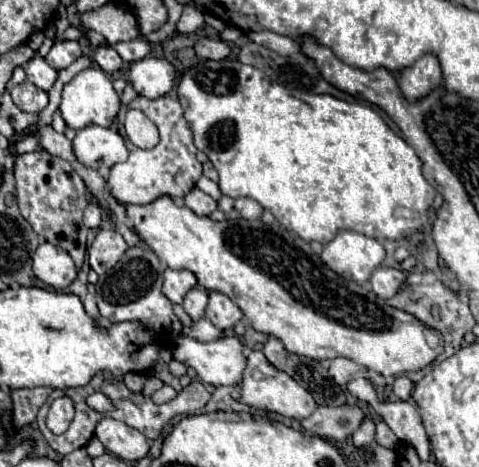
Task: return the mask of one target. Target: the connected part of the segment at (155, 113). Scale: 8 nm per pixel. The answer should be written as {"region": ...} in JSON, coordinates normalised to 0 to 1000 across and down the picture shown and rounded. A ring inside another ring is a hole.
{"region":[[[288,206],[284,214],[276,214],[267,227],[255,227],[246,253],[242,253],[242,270],[251,291],[259,296],[259,308],[271,321],[271,334],[263,347],[255,351],[238,351],[230,360],[230,381],[225,381],[225,407],[230,415],[251,433],[251,437],[313,437],[334,420],[355,420],[355,424],[384,424],[388,411],[397,411],[413,381],[422,377],[422,351],[409,343],[409,313],[401,304],[401,283],[392,274],[392,261],[384,257],[380,244],[380,227],[367,210],[355,206],[334,206],[326,214],[309,214]],[[267,231],[288,231],[296,240],[305,240],[309,253],[322,257],[322,266],[334,278],[334,308],[322,321],[292,321],[284,317],[259,287],[259,240]]]}

